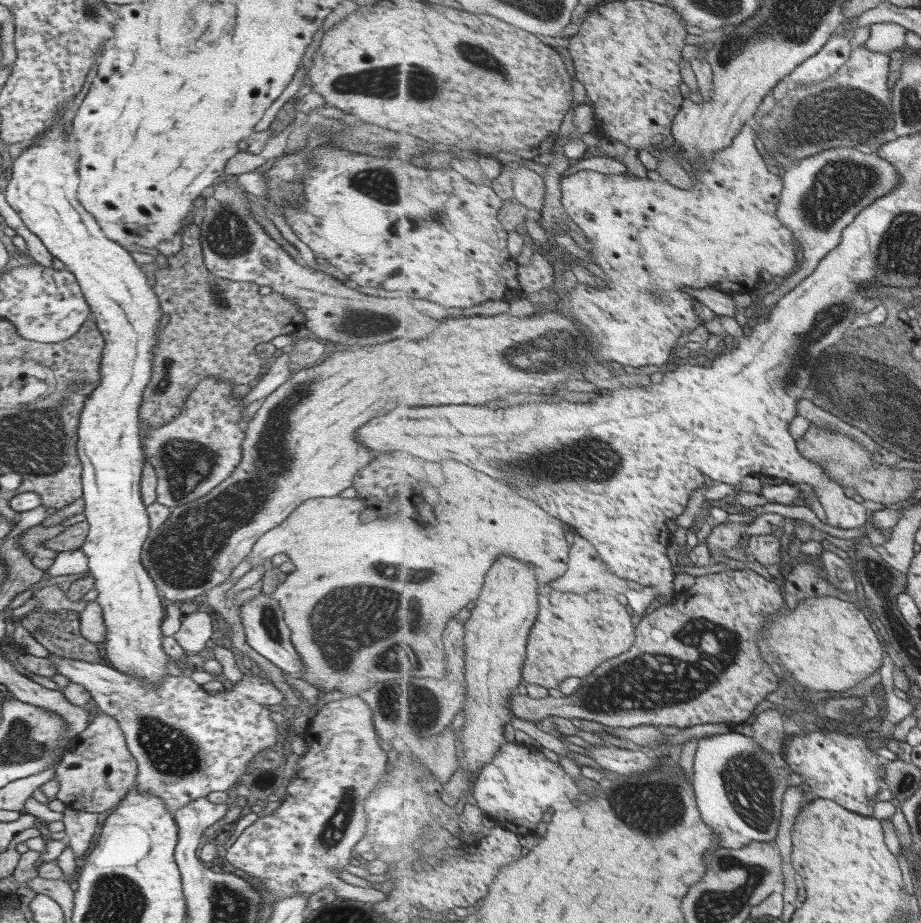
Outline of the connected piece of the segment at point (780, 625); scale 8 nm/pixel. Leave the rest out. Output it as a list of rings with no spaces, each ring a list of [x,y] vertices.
[[[823,596],[799,601],[797,608],[793,610],[786,608],[784,612],[771,616],[771,621],[767,621],[765,626],[769,628],[767,636],[769,648],[779,656],[779,660],[787,666],[787,670],[793,672],[793,678],[806,690],[847,692],[851,688],[857,688],[859,682],[867,680],[883,666],[884,646],[871,624],[865,610],[855,603],[838,597]]]

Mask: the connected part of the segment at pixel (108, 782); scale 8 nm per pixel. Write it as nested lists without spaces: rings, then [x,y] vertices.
[[[105,713],[90,718],[87,728],[70,738],[57,762],[54,779],[58,782],[58,791],[55,798],[73,810],[99,813],[115,806],[132,790],[137,779],[136,762],[115,720]]]

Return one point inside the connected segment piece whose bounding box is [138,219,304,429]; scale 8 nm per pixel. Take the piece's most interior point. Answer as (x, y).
(213, 324)

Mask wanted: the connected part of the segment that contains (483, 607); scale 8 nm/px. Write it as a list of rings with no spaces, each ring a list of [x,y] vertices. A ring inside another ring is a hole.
[[[501,555],[496,563],[491,567],[491,570],[487,573],[485,583],[483,584],[483,591],[477,599],[475,607],[470,610],[471,616],[466,621],[466,644],[465,644],[465,665],[466,665],[466,681],[468,682],[467,692],[465,693],[465,702],[467,706],[463,711],[465,721],[462,727],[463,736],[463,746],[461,750],[461,762],[462,766],[467,768],[467,770],[478,773],[483,766],[488,762],[491,762],[502,749],[503,745],[509,742],[509,738],[505,736],[505,724],[511,724],[514,720],[514,714],[512,711],[512,698],[516,692],[517,686],[519,684],[524,684],[521,674],[523,674],[523,664],[525,664],[525,658],[527,658],[527,642],[529,642],[529,632],[533,628],[533,624],[537,623],[539,617],[539,580],[537,580],[537,574],[533,566],[529,566],[527,561],[519,560],[511,555]]]

